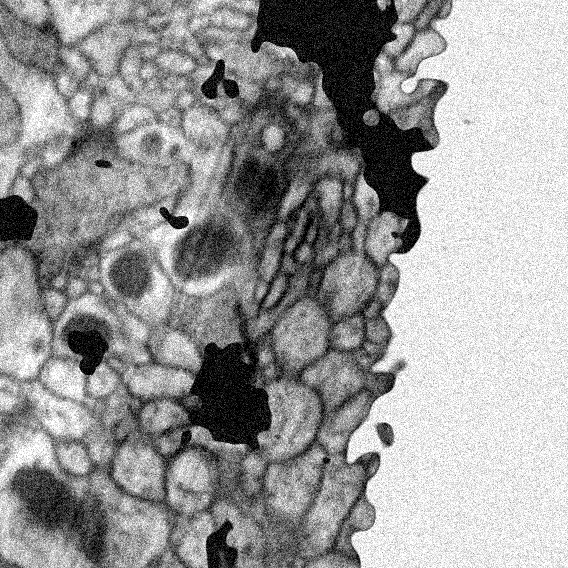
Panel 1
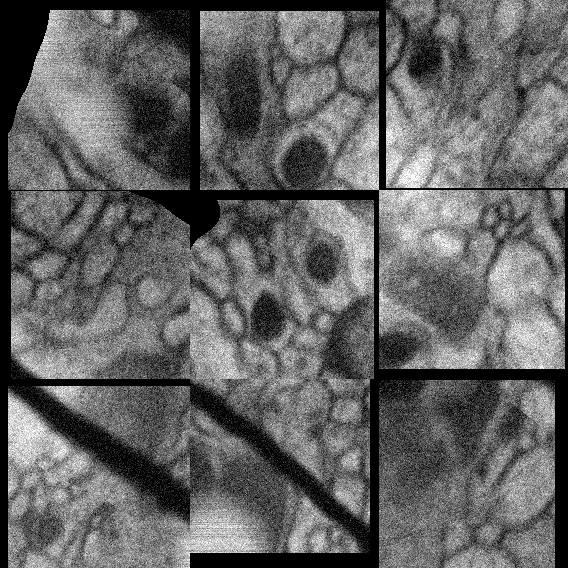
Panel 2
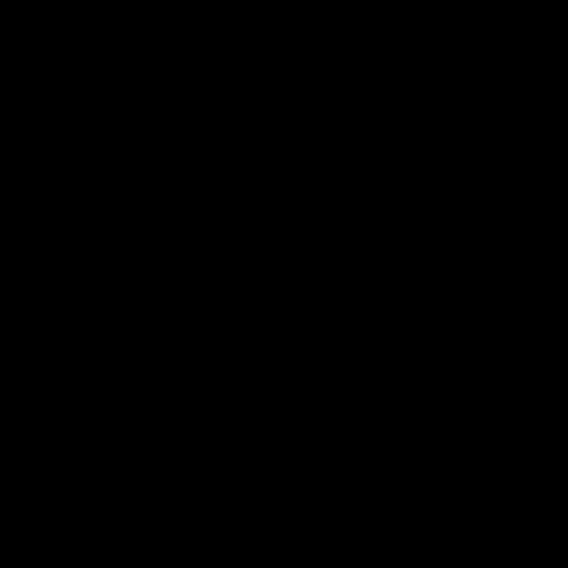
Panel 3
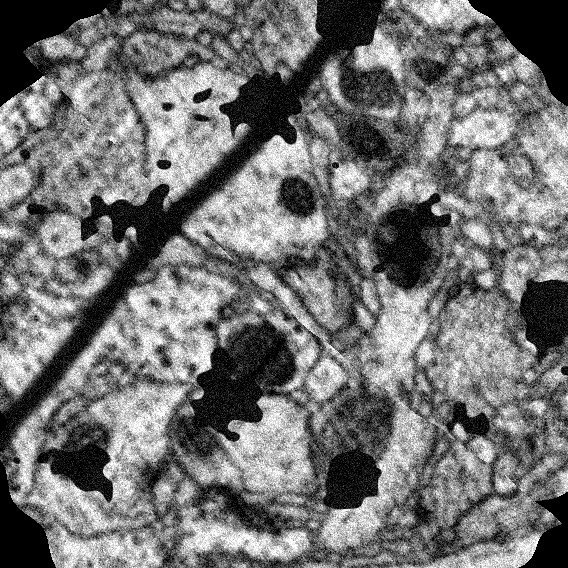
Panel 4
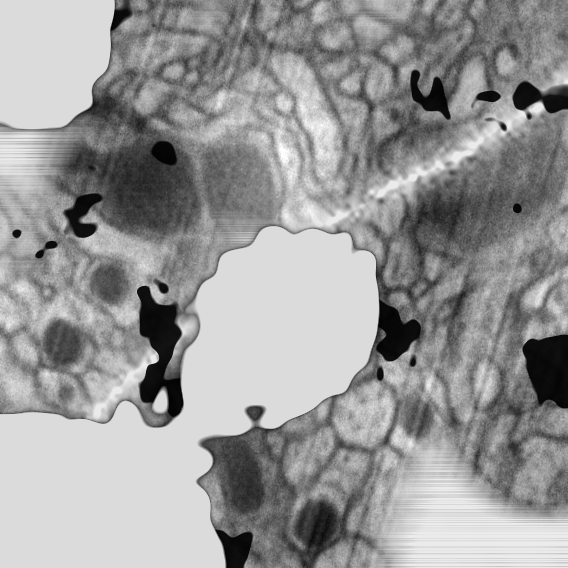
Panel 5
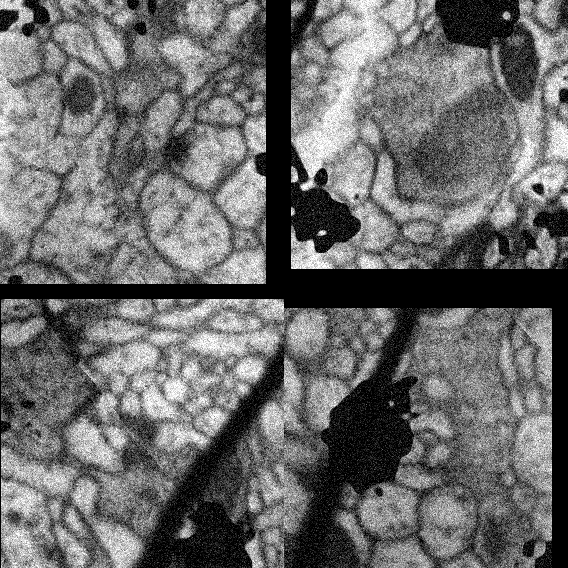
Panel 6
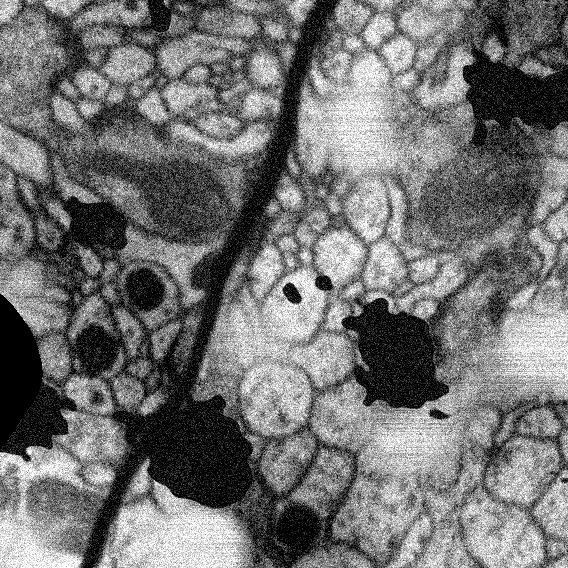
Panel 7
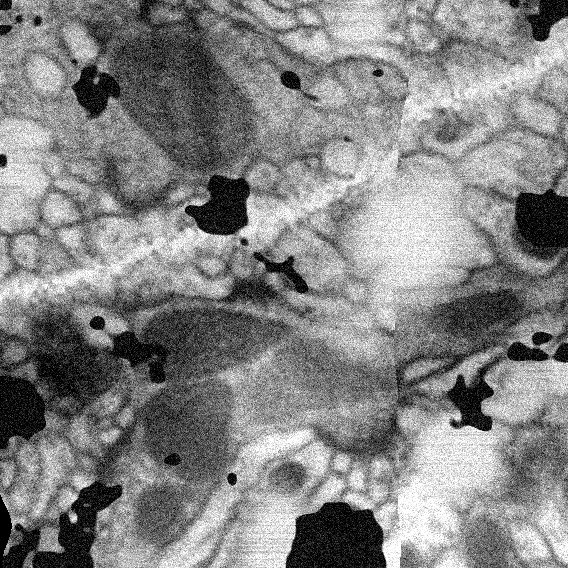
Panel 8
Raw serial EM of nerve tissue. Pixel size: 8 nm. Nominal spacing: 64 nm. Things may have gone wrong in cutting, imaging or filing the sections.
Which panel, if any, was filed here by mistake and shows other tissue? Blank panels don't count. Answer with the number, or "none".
4

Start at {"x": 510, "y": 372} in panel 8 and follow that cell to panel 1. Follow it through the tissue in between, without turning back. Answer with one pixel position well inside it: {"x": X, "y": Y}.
{"x": 138, "y": 467}

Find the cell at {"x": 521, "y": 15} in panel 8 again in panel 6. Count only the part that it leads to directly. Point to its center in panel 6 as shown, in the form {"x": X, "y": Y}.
{"x": 208, "y": 153}

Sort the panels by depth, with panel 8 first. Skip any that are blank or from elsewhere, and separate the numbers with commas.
8, 2, 5, 7, 6, 1

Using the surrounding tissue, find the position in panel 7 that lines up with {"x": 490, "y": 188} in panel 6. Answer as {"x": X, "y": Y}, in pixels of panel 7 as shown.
{"x": 502, "y": 232}

